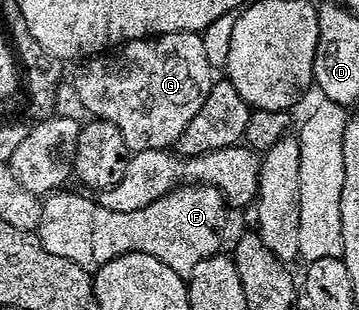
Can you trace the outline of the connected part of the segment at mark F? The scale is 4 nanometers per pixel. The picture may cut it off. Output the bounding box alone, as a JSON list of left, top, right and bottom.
[36,182,227,277]

